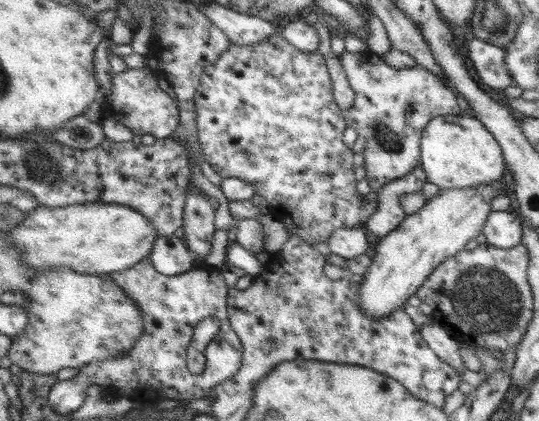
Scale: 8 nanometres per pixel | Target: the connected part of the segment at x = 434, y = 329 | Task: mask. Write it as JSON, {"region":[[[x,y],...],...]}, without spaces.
{"region":[[[431,320],[418,327],[422,339],[426,345],[435,353],[435,356],[443,363],[446,363],[452,369],[462,369],[462,361],[460,361],[459,348],[461,343],[452,339],[446,333],[446,330],[437,322]]]}

